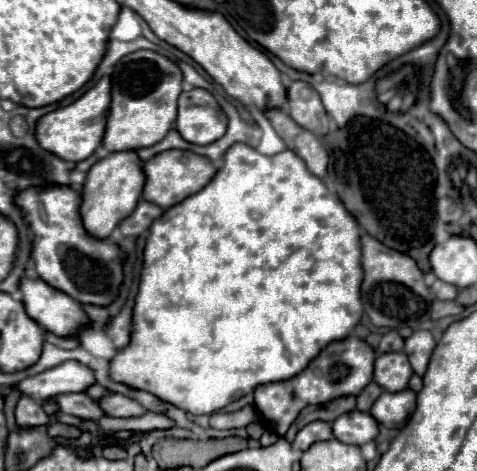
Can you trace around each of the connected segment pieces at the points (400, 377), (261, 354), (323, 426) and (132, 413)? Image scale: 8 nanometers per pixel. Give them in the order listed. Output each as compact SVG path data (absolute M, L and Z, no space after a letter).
M382 353L374 363L374 381L386 391L404 391L412 377L406 353Z
M236 143L224 153L224 167L218 169L218 173L204 189L190 195L182 203L166 209L154 221L154 229L150 225L150 235L144 245L140 285L132 309L130 343L124 349L120 349L114 359L110 359L108 375L116 383L148 391L158 399L176 405L178 409L184 409L192 415L212 415L222 407L226 407L228 403L248 395L258 385L284 381L298 375L328 343L348 337L352 327L356 327L356 323L362 317L360 281L362 281L360 227L356 219L348 215L344 205L330 195L326 185L306 169L304 161L294 151L286 149L278 155L266 157L258 153L254 147Z
M314 421L308 423L306 427L302 427L292 443L292 449L296 451L306 451L312 443L316 441L328 441L332 439L332 425L324 423L324 421Z
M108 393L100 399L96 399L96 403L100 403L100 407L104 407L104 413L112 415L112 417L136 417L136 415L144 413L142 407L134 399L128 399L124 395L116 395L116 393Z

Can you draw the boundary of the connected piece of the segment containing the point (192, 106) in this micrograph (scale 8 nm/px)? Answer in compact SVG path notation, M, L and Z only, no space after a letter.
M192 89L180 95L176 131L184 141L196 145L214 143L224 135L228 127L226 123L226 115L208 91Z

